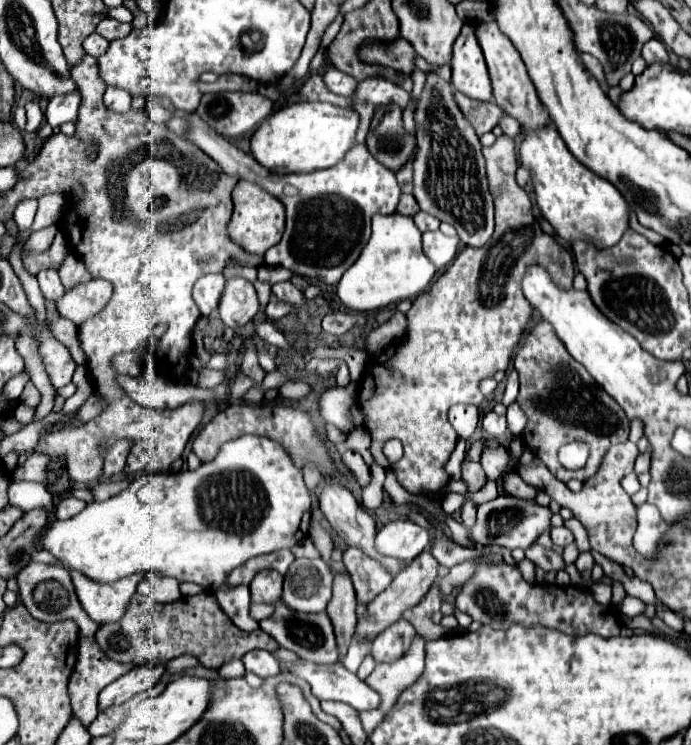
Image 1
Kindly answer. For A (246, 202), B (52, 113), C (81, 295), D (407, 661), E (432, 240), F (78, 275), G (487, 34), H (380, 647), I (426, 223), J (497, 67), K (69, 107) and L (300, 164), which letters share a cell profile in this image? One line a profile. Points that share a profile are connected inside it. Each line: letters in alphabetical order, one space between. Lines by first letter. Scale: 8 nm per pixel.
A
B K
C
D
E
F
G J
H
I
L

